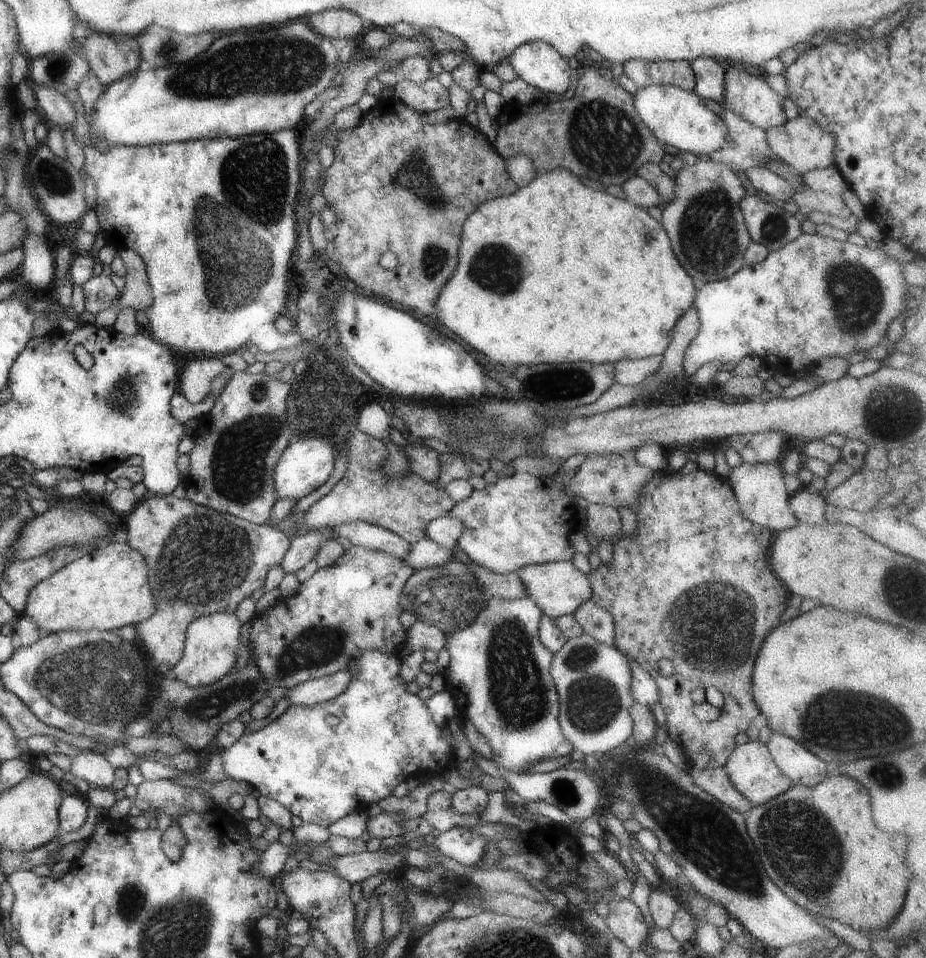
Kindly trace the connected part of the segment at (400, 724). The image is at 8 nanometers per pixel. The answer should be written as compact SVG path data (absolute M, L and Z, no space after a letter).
M361 650L348 663L349 670L351 670L351 682L345 686L341 694L313 706L289 705L285 712L267 726L250 734L243 733L237 742L225 747L221 753L221 766L223 766L225 776L253 786L255 790L258 790L260 796L270 798L277 804L281 804L291 816L297 816L302 823L315 824L326 828L339 818L353 812L353 810L365 810L369 804L375 804L378 800L391 795L395 785L407 778L416 777L422 780L425 776L437 776L447 771L452 766L454 758L452 738L446 736L446 730L443 727L434 725L425 702L407 691L405 684L402 683L398 675L399 661L395 653L389 652L387 654L387 652L377 652L377 650Z

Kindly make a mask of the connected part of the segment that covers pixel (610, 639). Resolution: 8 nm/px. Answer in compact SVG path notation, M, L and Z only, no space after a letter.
M589 600L577 608L572 615L587 636L595 638L601 644L614 646L614 622L609 611L597 607Z

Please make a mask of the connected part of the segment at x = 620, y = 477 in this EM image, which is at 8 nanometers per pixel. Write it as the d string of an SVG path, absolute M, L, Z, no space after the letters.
M634 451L621 455L586 455L570 478L559 473L554 473L546 479L519 472L514 472L510 477L499 476L493 484L486 484L481 490L472 490L468 498L455 503L447 516L457 518L464 526L457 542L461 551L473 563L490 572L506 574L517 572L528 565L571 561L575 552L569 546L568 535L578 528L576 501L582 499L588 504L598 503L615 509L628 507L634 513L641 488L651 479L652 474L648 468L635 462Z

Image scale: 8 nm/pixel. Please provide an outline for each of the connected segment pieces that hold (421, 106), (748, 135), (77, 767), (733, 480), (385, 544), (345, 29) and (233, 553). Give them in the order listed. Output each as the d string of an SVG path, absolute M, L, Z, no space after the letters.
M433 77L421 83L399 78L393 86L394 97L406 106L427 113L450 105L448 90Z
M728 109L718 114L718 118L727 128L727 138L719 150L707 154L709 160L726 165L731 164L743 171L753 166L763 167L767 162L775 160L776 156L773 156L773 152L769 150L765 142L764 130Z
M85 752L71 757L70 772L75 780L81 778L90 787L110 788L113 782L113 766L98 753Z
M779 461L755 462L755 464L742 462L733 467L726 476L727 484L731 487L741 512L755 524L767 527L773 535L798 524L797 518L791 514L789 508L791 493L785 490L783 474Z
M354 521L335 526L333 530L336 533L336 539L344 547L358 545L385 552L397 559L405 559L410 552L411 545L397 534L370 523Z
M329 9L308 16L309 24L321 37L356 40L364 33L361 18L342 9Z
M148 494L142 499L137 501L134 510L130 512L129 515L124 517L122 522L122 527L127 531L127 545L130 548L136 549L143 558L145 565L148 569L148 586L151 590L151 595L153 596L154 601L154 610L153 614L149 615L149 618L139 622L139 624L134 625L135 628L135 638L134 643L143 649L143 652L148 659L148 663L151 665L153 672L160 676L164 675L165 672L175 666L181 658L184 638L186 634L187 625L196 618L200 616L205 616L206 614L211 614L214 612L225 612L225 614L233 614L236 606L245 599L250 597L252 592L262 587L264 584L264 579L266 575L276 567L279 568L281 560L284 558L285 552L289 549L291 538L287 537L285 534L282 534L280 531L277 531L275 528L270 527L269 525L255 525L245 520L233 517L232 515L226 513L219 513L215 510L194 504L188 499L179 500L174 498L172 495L152 495Z

